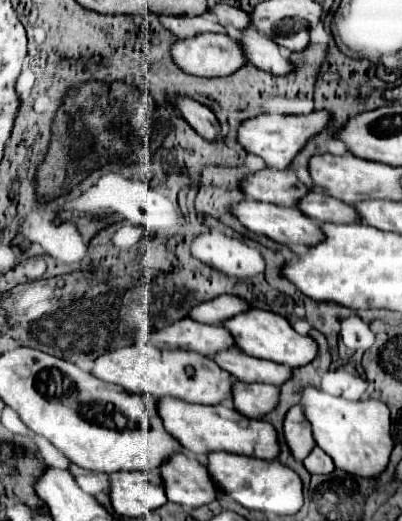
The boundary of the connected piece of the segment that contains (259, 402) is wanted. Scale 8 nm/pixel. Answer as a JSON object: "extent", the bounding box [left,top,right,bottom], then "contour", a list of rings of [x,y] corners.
{"extent":[232,380,278,418],"contour":[[[234,380],[232,384],[232,406],[248,418],[260,418],[268,414],[278,402],[278,388],[272,384],[260,382],[240,382]]]}

